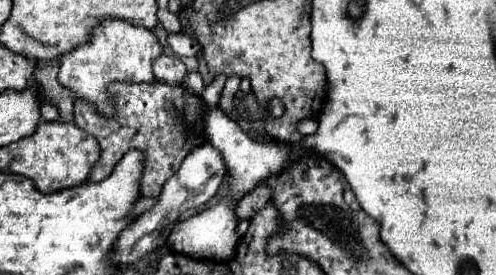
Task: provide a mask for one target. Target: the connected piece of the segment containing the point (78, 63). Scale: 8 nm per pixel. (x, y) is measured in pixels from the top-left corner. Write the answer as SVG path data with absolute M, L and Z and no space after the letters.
M105 19L97 23L97 27L91 33L91 39L85 41L85 45L79 45L77 49L61 57L59 83L75 91L79 97L93 101L101 113L111 115L113 101L107 95L107 85L113 81L131 81L131 83L155 81L151 63L161 53L163 49L159 47L155 35L149 29L135 27L119 19Z

